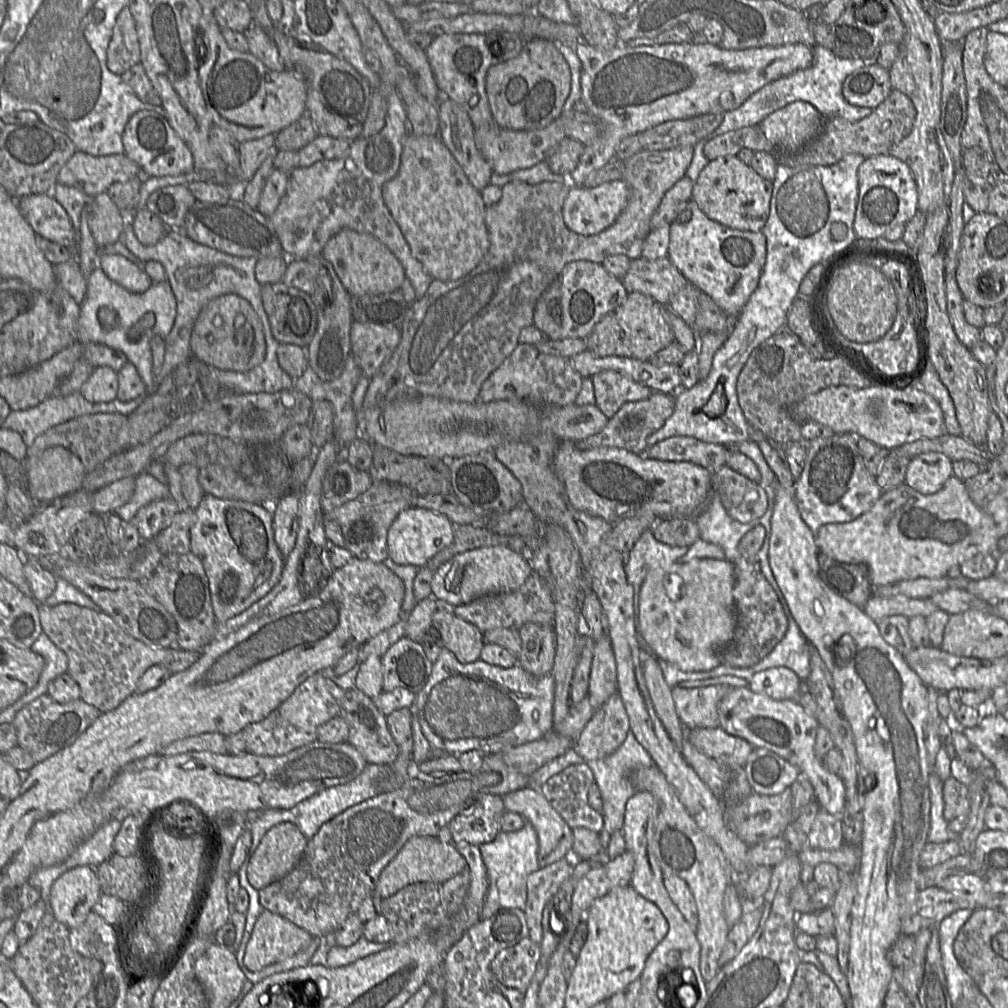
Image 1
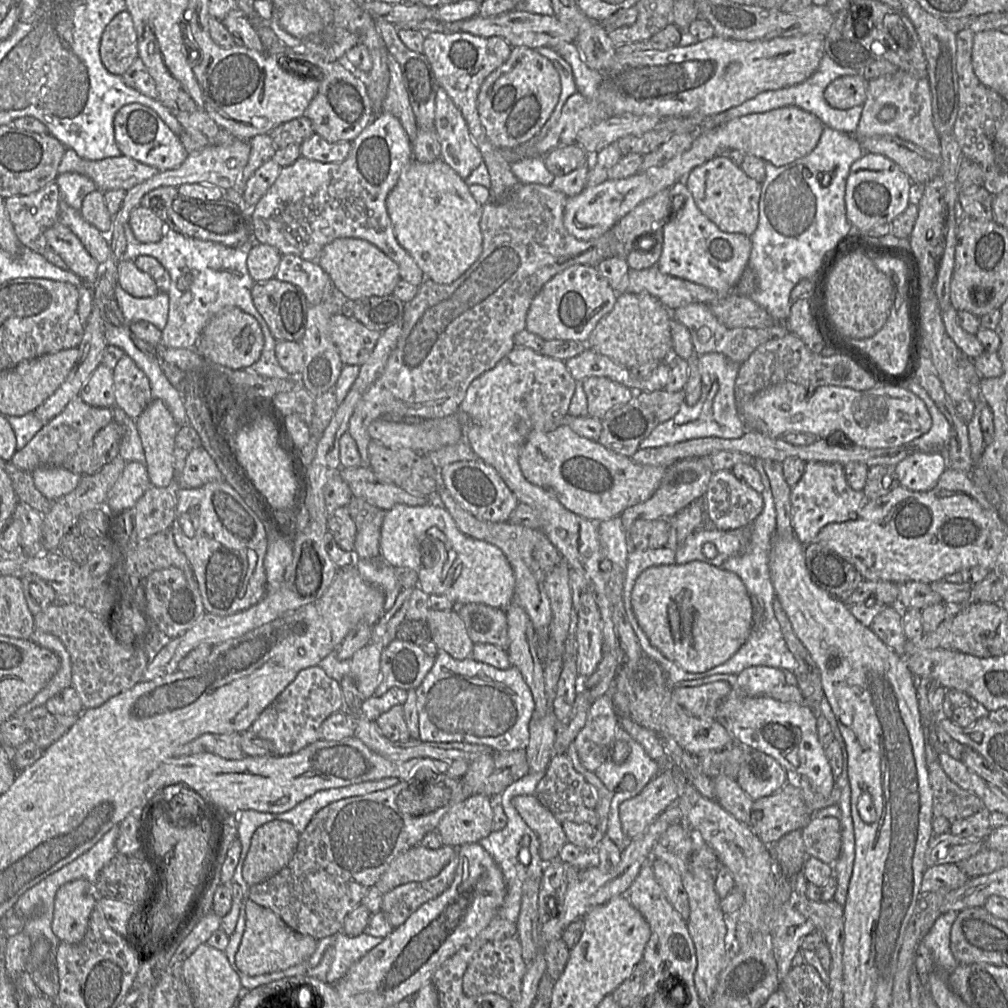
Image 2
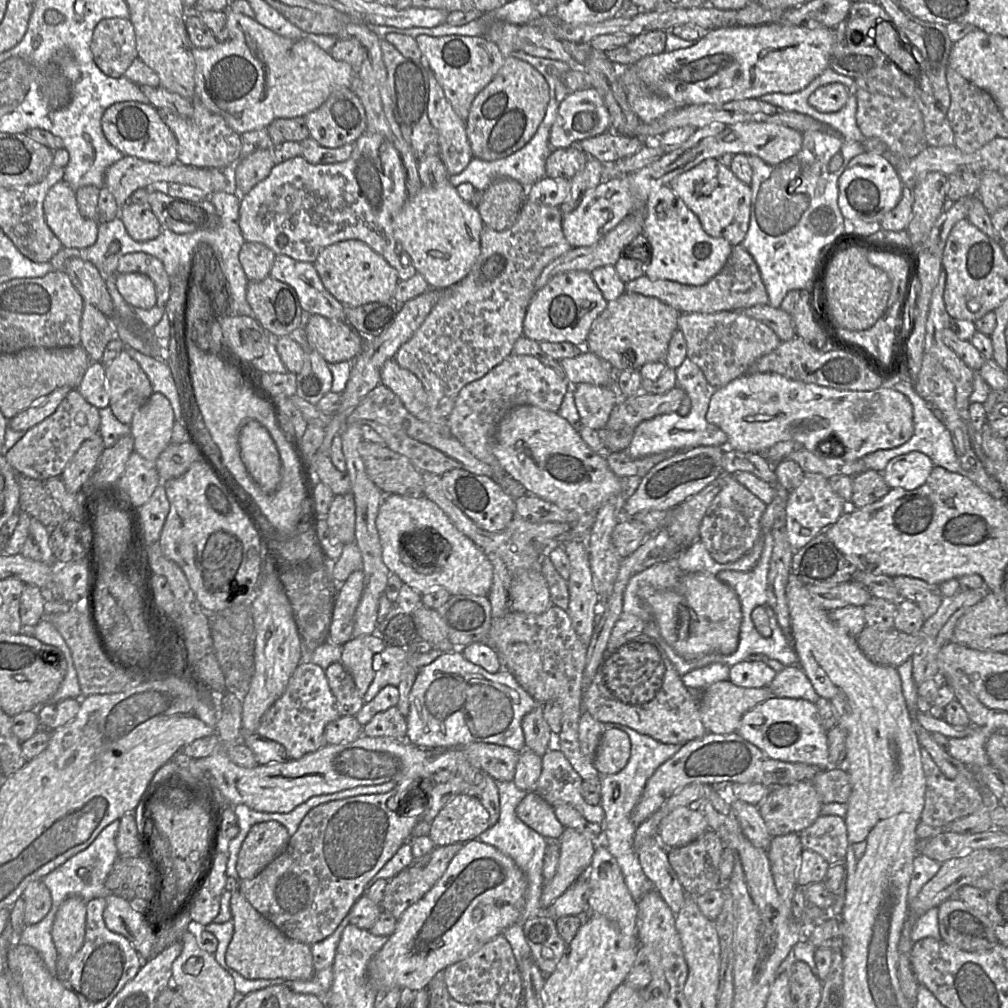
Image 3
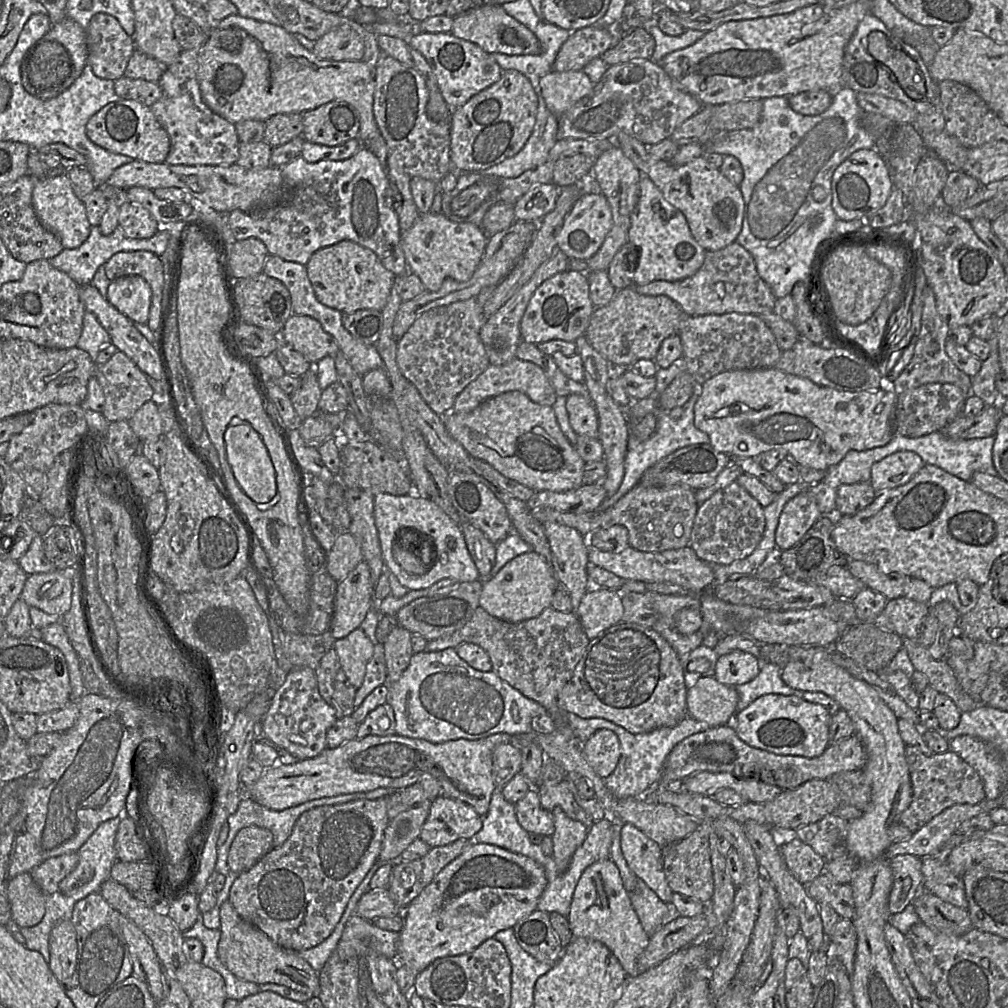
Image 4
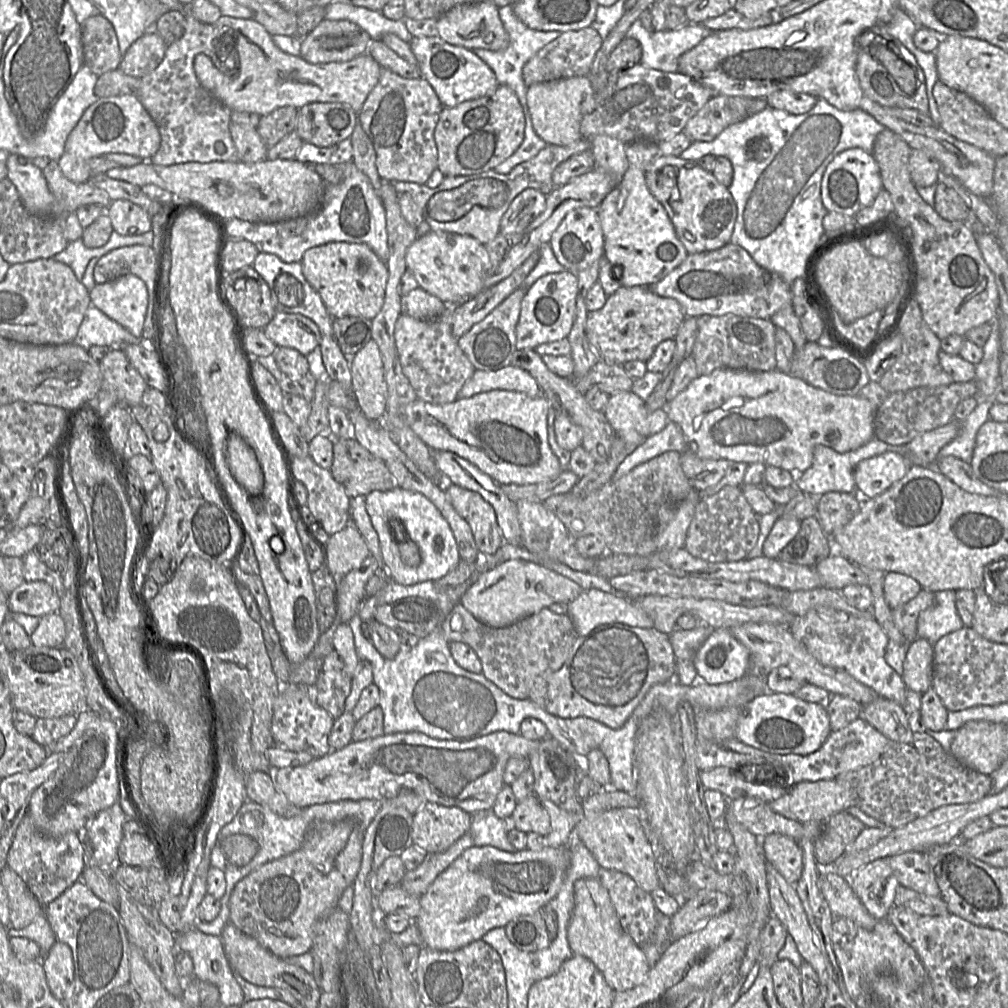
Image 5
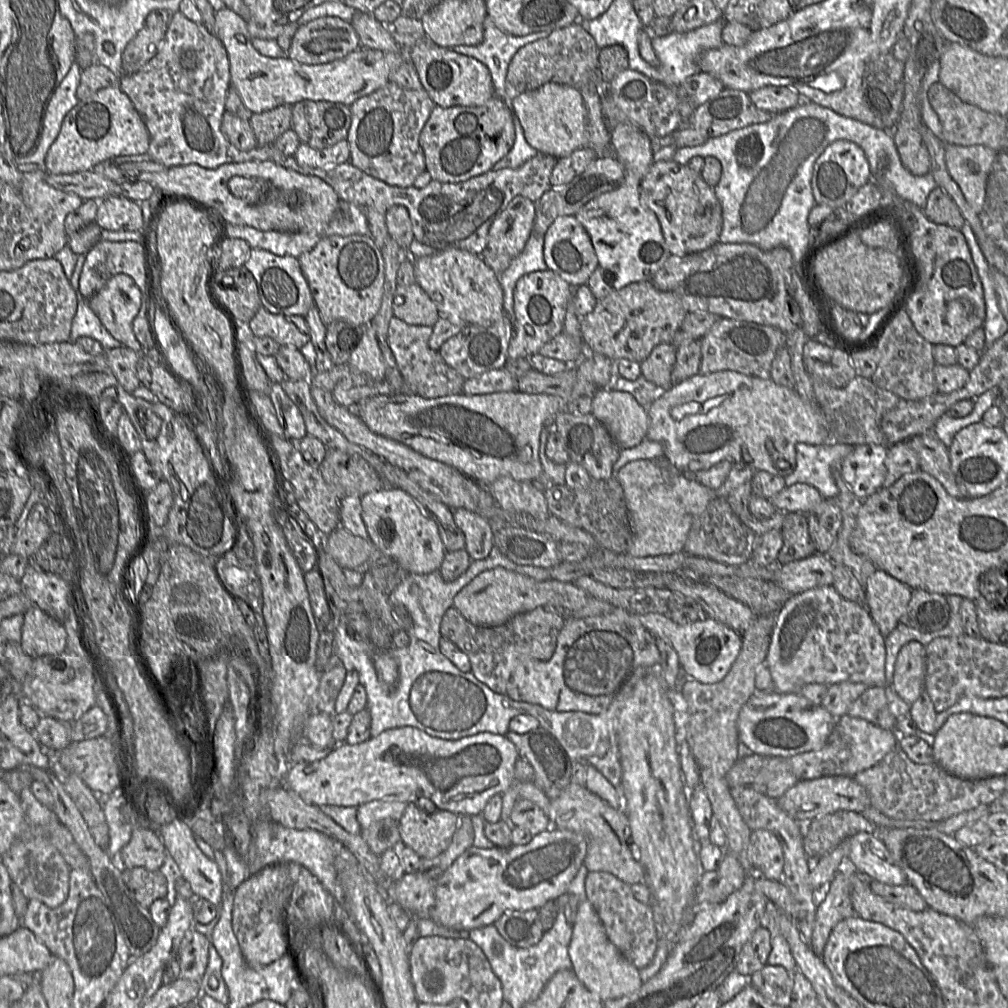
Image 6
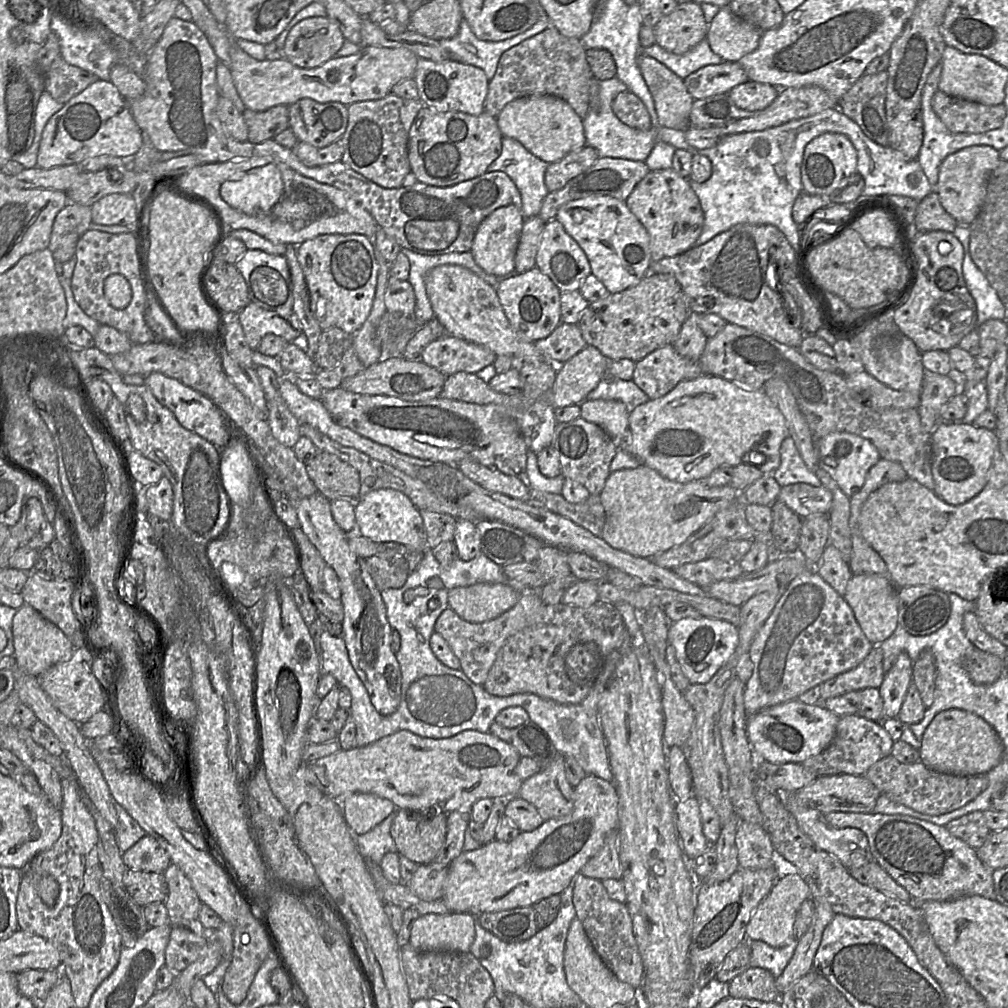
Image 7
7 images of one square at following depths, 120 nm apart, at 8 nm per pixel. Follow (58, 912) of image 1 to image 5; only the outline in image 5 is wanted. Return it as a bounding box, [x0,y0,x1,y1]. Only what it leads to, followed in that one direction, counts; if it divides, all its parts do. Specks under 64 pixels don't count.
[41,940,74,1002]

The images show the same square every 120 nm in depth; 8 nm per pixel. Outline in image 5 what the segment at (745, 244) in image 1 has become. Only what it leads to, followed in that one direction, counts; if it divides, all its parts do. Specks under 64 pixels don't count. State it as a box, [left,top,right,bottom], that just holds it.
[597,141,688,287]

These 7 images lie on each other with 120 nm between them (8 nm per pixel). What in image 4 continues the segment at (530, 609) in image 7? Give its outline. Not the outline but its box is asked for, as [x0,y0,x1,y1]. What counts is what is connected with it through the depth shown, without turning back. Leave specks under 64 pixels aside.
[426,606,589,744]

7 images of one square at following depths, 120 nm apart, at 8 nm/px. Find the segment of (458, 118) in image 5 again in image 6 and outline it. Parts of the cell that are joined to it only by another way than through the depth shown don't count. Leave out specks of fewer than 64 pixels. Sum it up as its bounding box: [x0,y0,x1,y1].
[419,96,515,183]

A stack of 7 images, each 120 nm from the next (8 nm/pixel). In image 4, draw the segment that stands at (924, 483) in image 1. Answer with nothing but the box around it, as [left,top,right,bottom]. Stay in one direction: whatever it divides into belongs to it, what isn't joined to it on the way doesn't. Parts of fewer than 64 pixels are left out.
[870,452,924,492]

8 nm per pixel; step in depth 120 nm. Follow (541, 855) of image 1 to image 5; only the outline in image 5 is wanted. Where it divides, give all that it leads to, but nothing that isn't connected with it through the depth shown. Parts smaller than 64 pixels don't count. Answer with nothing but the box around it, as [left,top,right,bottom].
[510,793,550,836]

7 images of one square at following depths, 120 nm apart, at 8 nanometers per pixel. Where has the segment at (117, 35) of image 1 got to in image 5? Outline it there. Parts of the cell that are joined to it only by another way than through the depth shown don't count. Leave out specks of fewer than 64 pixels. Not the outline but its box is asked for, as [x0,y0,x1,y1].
[82,15,122,76]

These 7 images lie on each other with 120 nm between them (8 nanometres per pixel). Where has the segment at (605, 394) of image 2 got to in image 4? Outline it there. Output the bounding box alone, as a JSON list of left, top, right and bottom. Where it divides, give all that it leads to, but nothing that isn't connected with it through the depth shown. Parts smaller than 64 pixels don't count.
[566,394,599,438]

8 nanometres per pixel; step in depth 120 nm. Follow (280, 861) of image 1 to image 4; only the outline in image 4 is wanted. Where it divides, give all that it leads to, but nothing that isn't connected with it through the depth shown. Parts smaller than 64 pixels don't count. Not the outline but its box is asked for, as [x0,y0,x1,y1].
[228,825,273,874]

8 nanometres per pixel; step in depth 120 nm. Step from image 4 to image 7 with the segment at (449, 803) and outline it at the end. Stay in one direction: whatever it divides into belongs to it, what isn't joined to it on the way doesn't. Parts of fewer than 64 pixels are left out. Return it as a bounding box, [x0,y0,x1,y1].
[390,809,447,865]

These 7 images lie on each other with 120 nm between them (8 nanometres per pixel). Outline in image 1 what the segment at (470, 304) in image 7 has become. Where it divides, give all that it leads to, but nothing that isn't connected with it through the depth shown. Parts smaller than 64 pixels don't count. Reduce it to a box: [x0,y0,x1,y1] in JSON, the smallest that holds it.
[382,133,490,281]

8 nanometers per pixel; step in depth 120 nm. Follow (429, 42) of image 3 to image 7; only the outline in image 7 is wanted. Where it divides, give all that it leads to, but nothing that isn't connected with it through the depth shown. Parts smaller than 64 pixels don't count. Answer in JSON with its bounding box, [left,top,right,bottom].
[414,58,489,116]

